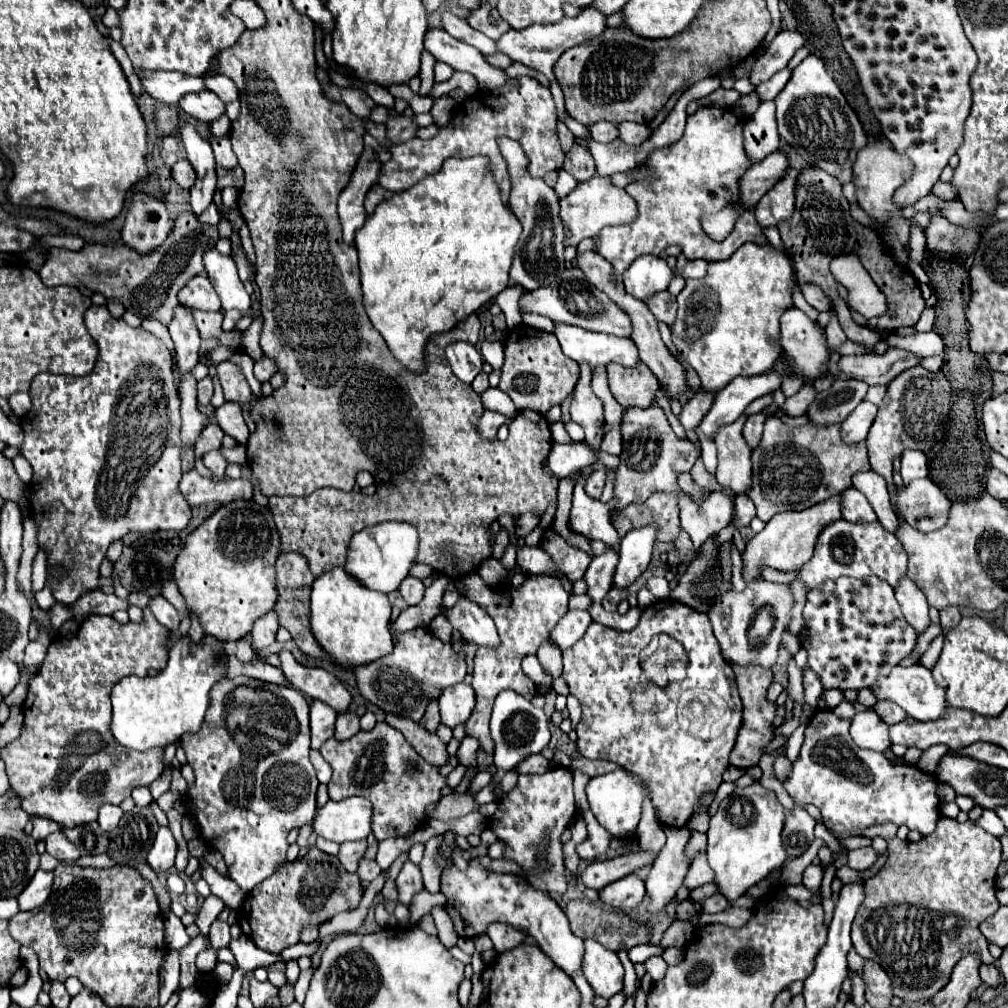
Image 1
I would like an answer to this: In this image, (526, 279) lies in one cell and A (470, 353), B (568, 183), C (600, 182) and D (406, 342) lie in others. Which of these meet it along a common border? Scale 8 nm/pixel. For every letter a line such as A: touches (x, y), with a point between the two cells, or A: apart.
A: apart
B: touches (556, 192)
C: touches (559, 212)
D: touches (516, 241)

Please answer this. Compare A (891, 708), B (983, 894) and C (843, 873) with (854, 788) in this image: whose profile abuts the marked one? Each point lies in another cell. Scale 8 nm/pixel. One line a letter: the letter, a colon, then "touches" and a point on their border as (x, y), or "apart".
A: apart
B: touches (876, 824)
C: apart

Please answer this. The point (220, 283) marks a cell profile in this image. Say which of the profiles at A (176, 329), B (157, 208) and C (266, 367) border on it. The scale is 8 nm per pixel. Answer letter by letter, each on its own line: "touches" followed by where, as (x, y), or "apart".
A: apart
B: apart
C: apart

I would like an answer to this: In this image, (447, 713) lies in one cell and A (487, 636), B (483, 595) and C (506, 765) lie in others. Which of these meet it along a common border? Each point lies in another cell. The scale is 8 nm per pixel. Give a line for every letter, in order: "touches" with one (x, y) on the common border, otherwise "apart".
A: apart
B: touches (475, 703)
C: apart

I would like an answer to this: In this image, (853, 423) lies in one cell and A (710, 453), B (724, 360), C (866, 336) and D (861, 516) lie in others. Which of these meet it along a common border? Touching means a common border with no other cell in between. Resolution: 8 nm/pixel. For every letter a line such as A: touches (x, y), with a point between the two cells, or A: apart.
A: apart
B: apart
C: apart
D: apart

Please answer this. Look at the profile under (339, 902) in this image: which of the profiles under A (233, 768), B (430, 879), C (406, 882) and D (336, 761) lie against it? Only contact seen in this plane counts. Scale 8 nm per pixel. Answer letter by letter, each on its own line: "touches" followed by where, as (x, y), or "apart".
A: touches (266, 878)
B: apart
C: apart
D: apart

